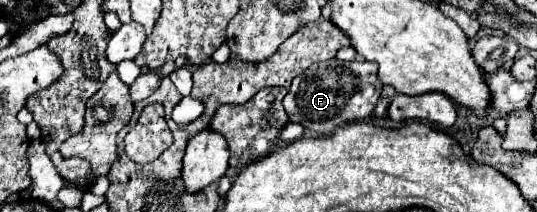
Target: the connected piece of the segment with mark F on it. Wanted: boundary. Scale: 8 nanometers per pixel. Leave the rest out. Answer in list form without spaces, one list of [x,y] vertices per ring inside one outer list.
[[[329,59],[311,65],[305,73],[297,75],[283,99],[285,113],[289,121],[303,125],[319,135],[329,135],[337,127],[365,119],[373,113],[379,97],[381,97],[383,83],[377,77],[375,63],[369,61],[353,61],[345,63],[339,59]]]

